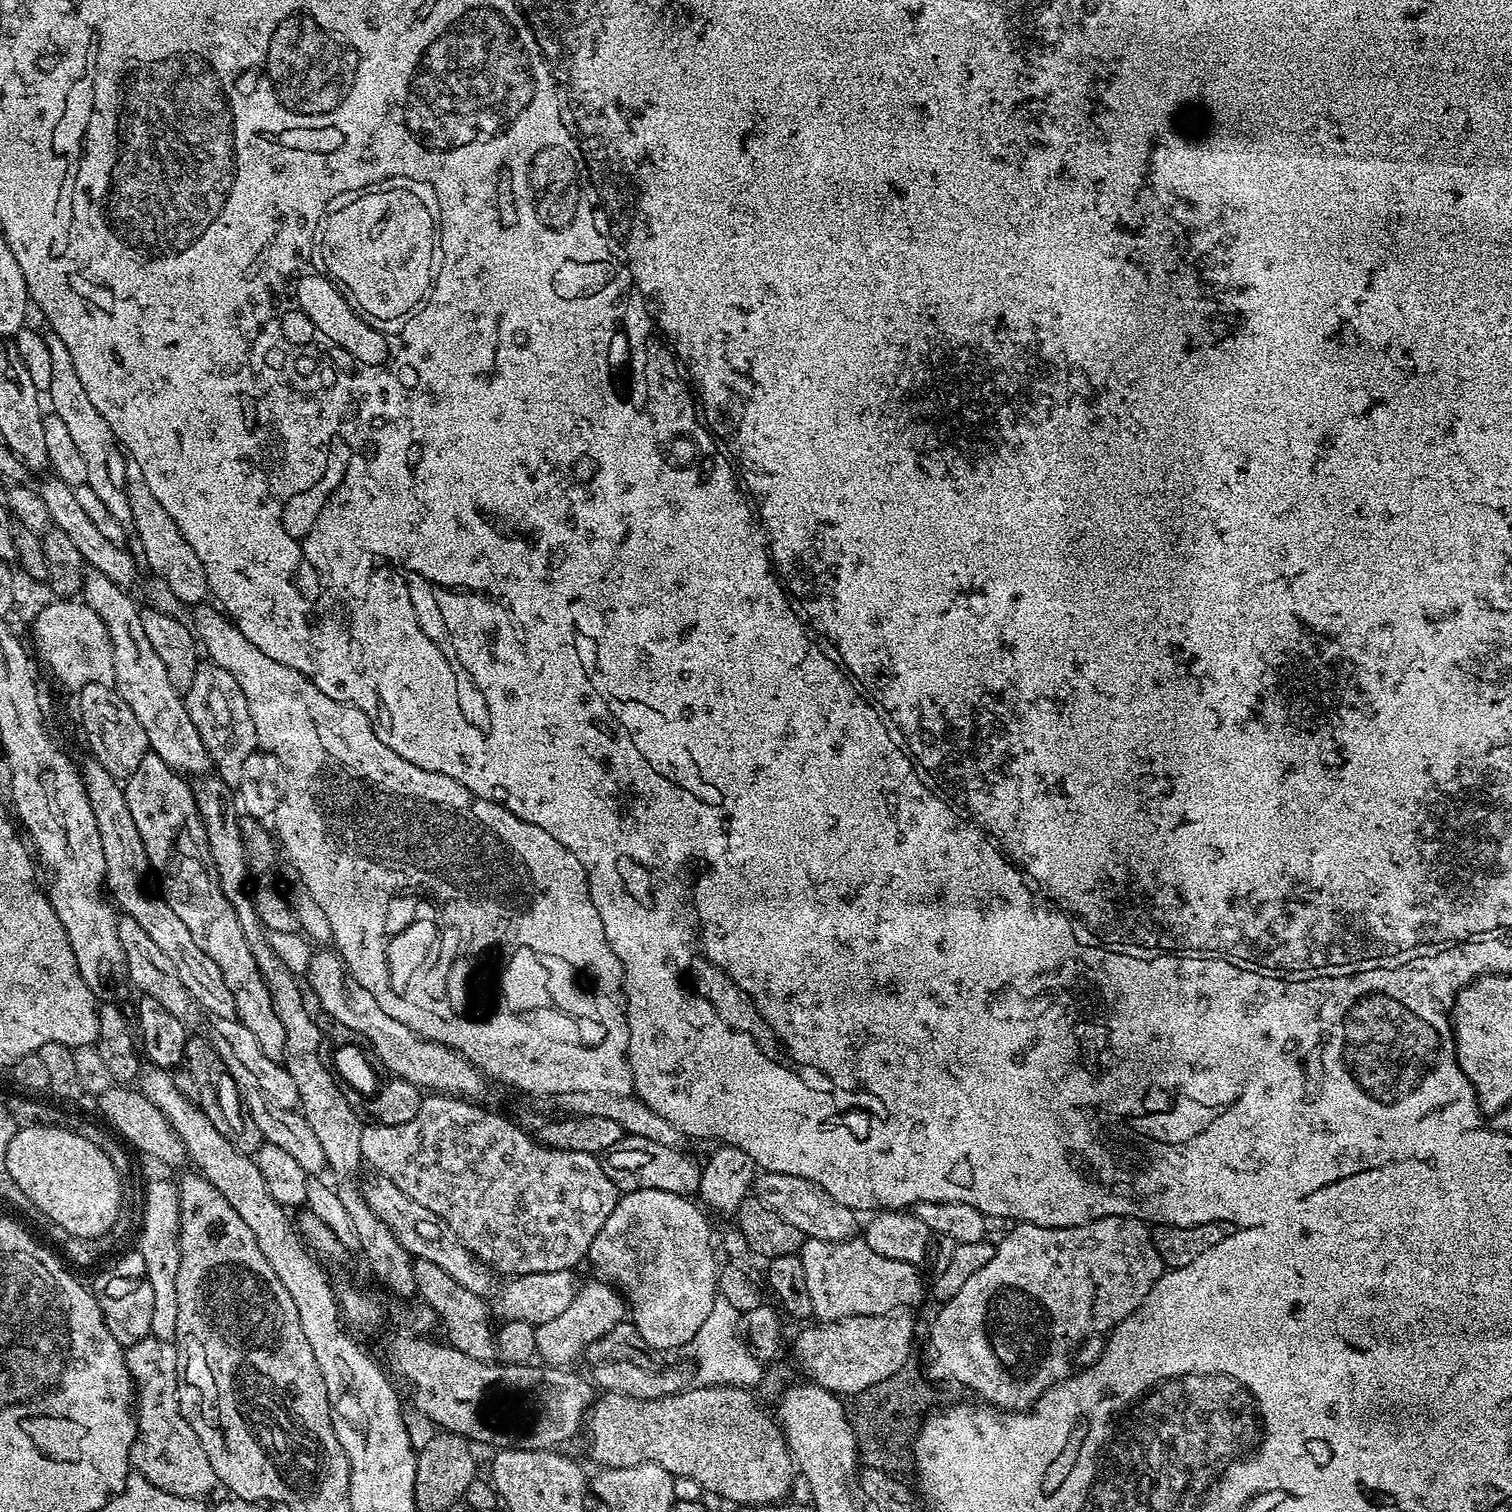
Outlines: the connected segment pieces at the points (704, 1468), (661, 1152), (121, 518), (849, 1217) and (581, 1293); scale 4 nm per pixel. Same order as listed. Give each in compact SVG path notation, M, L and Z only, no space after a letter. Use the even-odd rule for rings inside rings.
M710 1384L707 1386L688 1386L682 1392L675 1392L666 1398L630 1398L626 1394L614 1394L604 1392L593 1399L592 1406L586 1415L586 1428L588 1424L588 1448L592 1456L597 1460L600 1468L633 1468L639 1464L657 1464L662 1466L673 1478L692 1478L703 1488L705 1493L713 1492L732 1504L778 1504L785 1499L784 1496L792 1488L792 1472L794 1476L794 1461L788 1444L784 1441L784 1433L777 1421L768 1417L768 1412L751 1396L749 1389L734 1384Z
M625 1135L614 1146L599 1153L602 1174L614 1182L621 1193L637 1192L640 1188L666 1190L670 1194L691 1197L700 1191L701 1165L695 1164L680 1148L661 1146L658 1142L650 1142L647 1138Z
M51 330L44 332L46 347L50 350L50 390L46 394L46 400L52 403L51 415L62 418L66 422L66 431L74 437L74 442L78 445L78 450L82 450L82 458L86 458L86 478L90 490L102 498L106 505L106 510L118 518L118 522L125 526L132 523L132 510L128 501L128 493L123 487L116 485L116 480L112 477L112 468L108 465L108 459L112 456L112 444L114 437L110 426L94 410L94 402L90 402L90 397L86 395L86 386L82 386L82 381L78 378L78 370L74 370L74 361L70 358L70 350L66 350L62 338L54 334Z
M761 1171L753 1180L750 1192L758 1202L762 1202L762 1206L774 1210L778 1218L790 1222L790 1226L798 1226L800 1233L807 1239L846 1240L857 1235L857 1213L842 1206L842 1202L834 1202L830 1194L826 1194L806 1178L798 1178L794 1174Z
M591 1278L579 1285L574 1294L574 1298L570 1302L570 1306L566 1306L566 1310L562 1310L562 1314L558 1314L556 1318L550 1318L545 1324L535 1325L536 1329L536 1356L539 1357L545 1365L548 1366L568 1366L576 1355L580 1356L585 1349L590 1346L590 1342L594 1342L596 1338L601 1338L602 1334L606 1334L608 1330L614 1327L621 1327L622 1319L626 1316L626 1301L619 1291L613 1285L599 1279Z

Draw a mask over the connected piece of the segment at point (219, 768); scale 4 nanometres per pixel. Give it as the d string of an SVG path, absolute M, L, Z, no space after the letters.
M200 662L196 665L192 688L183 693L183 697L190 722L194 722L194 726L198 726L198 734L202 734L215 775L226 782L226 786L239 789L242 762L246 762L246 758L250 758L250 754L258 748L254 718L250 718L250 706L246 706L242 686L234 682L234 674L230 674L230 670L222 670L222 666L211 662Z

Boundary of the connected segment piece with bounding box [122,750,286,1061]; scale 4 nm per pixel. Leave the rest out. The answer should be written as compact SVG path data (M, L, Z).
M149 750L142 762L138 762L138 770L123 781L122 787L126 806L130 806L130 814L148 855L148 867L155 879L156 876L160 879L159 895L163 896L170 910L182 918L194 942L198 942L208 955L208 964L220 971L224 988L232 995L232 1004L236 1007L235 1019L254 1034L254 1039L269 1058L283 1061L286 1029L274 1010L270 990L258 970L254 954L250 952L238 914L234 914L234 906L230 906L226 894L222 894L191 783Z

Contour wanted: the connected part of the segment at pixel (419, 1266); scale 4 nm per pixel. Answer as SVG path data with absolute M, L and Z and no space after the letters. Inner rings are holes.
M416 1260L416 1296L427 1307L434 1310L437 1321L448 1331L447 1343L462 1350L462 1354L470 1354L475 1360L495 1361L496 1337L494 1335L494 1317L490 1311L489 1303L485 1297L466 1290L466 1286L458 1286L446 1270L434 1266L434 1262ZM493 1323L493 1324L492 1324Z

